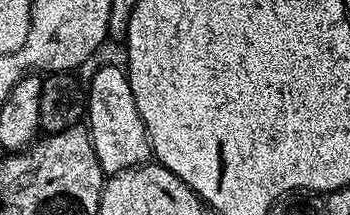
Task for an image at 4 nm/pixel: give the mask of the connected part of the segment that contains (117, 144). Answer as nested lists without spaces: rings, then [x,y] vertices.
[[[121,66],[102,67],[91,77],[90,87],[88,83],[86,115],[88,116],[92,145],[96,149],[96,157],[100,161],[103,172],[105,172],[107,176],[112,176],[121,171],[127,171],[133,167],[140,167],[151,162],[152,152],[150,149],[150,138],[146,132],[144,121],[140,117],[140,109],[136,109],[136,97],[132,97],[130,79]]]

